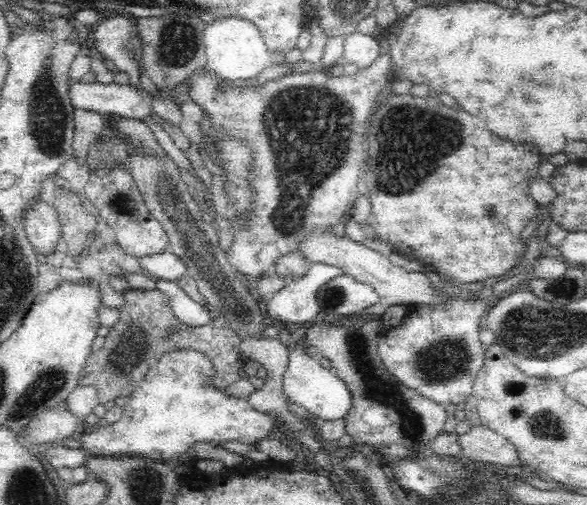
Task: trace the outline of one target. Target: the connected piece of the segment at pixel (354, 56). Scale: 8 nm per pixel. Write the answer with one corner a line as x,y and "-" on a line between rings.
356,30
345,38
342,62
352,63
360,69
368,68
381,55
379,43
378,36
362,35

